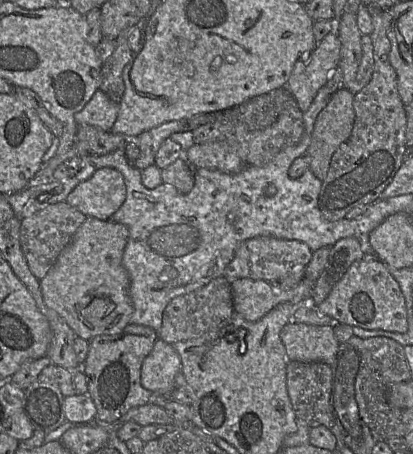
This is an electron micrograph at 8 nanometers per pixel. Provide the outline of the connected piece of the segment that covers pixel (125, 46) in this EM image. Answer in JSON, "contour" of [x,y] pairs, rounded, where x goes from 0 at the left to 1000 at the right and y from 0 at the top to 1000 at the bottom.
{"contour":[[[298,68],[281,86],[281,106],[274,119],[249,139],[242,165],[242,192],[274,222],[291,227],[303,187],[298,156],[324,126],[310,95],[308,68]]]}

